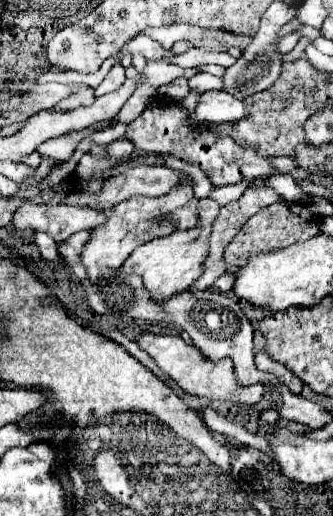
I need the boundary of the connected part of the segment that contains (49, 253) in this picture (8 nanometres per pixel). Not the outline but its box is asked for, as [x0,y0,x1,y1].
[36,233,60,259]

